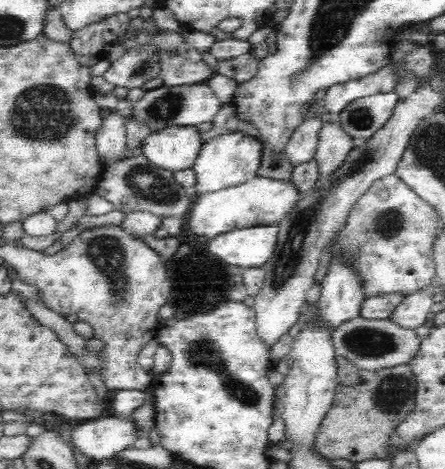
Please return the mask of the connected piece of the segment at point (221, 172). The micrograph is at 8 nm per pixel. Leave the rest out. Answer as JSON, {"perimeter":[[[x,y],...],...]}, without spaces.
{"perimeter":[[[239,132],[224,133],[216,138],[210,138],[201,148],[192,170],[196,176],[196,183],[185,192],[196,198],[209,192],[217,192],[243,184],[257,178],[259,166],[263,158],[263,144],[257,139]]]}

